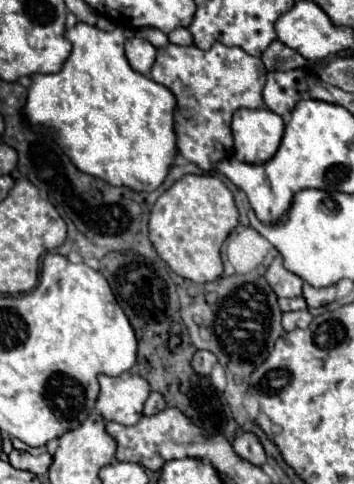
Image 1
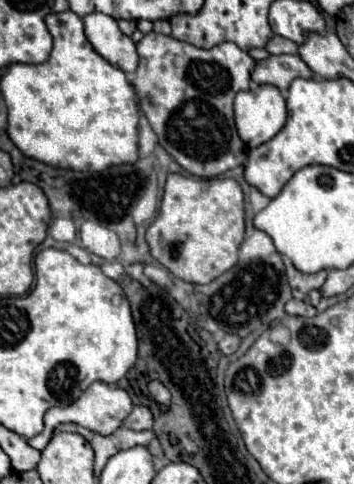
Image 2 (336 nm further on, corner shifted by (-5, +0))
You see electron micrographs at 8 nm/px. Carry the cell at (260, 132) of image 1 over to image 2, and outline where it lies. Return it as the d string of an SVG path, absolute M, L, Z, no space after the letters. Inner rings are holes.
M257 85L235 97L235 125L249 147L269 141L285 125L287 107L281 91L273 85Z

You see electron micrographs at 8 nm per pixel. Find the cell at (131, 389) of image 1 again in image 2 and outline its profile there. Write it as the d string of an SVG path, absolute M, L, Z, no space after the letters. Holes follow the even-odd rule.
M95 381L95 383L91 383L91 385L81 393L81 397L79 397L77 401L73 401L73 403L69 403L69 405L65 405L65 407L51 407L51 409L45 413L45 429L43 429L39 435L35 435L33 439L29 439L29 445L35 447L35 449L39 449L39 451L43 451L45 445L49 443L49 439L51 439L53 429L55 429L57 425L61 425L61 423L77 423L77 425L81 425L81 427L93 431L93 433L111 435L115 429L121 427L123 419L131 413L131 409L133 409L133 405L131 405L131 399L129 399L127 391L123 391L123 389L117 387L117 385L107 385L107 383Z

